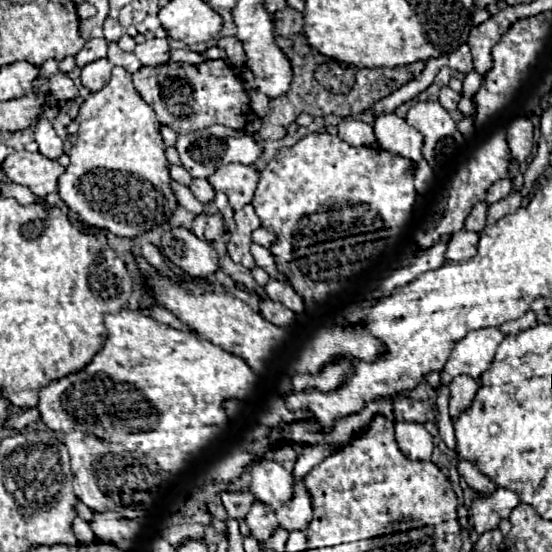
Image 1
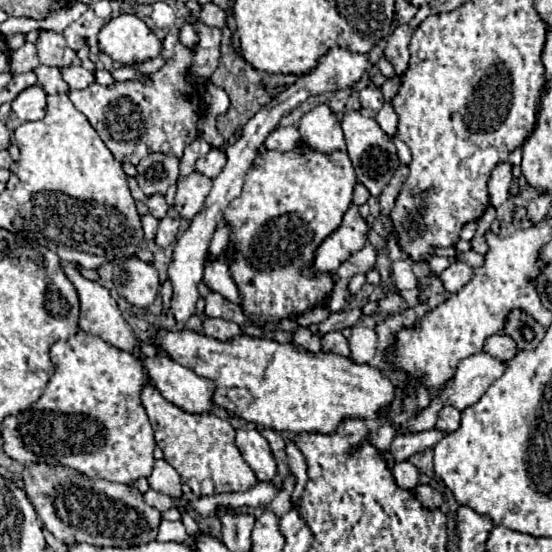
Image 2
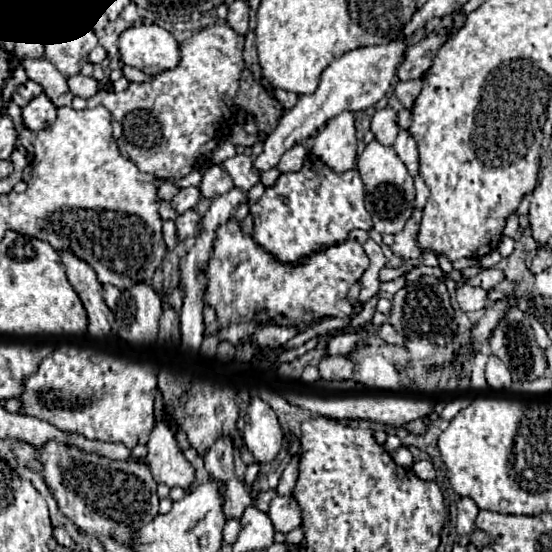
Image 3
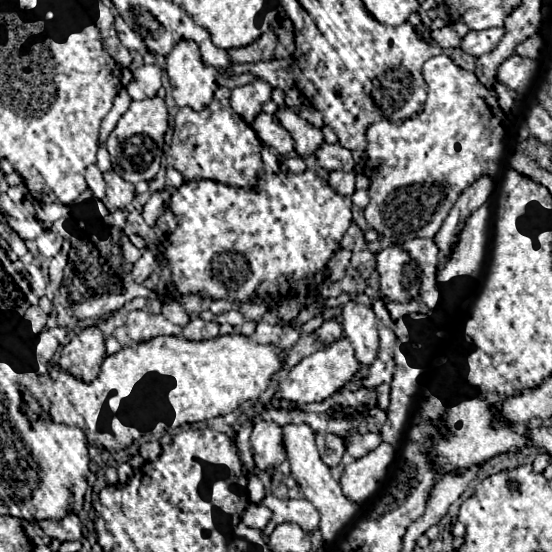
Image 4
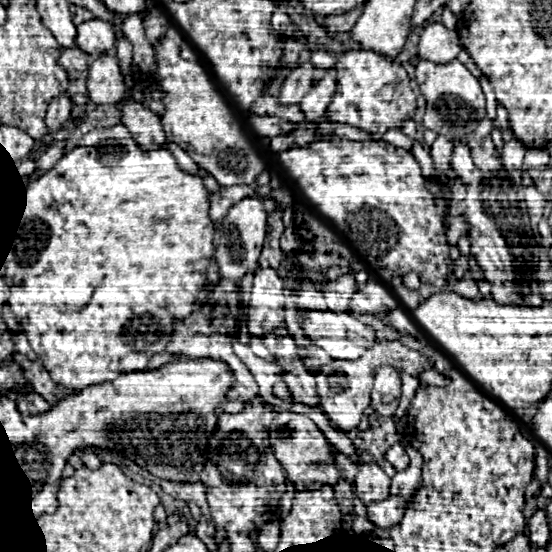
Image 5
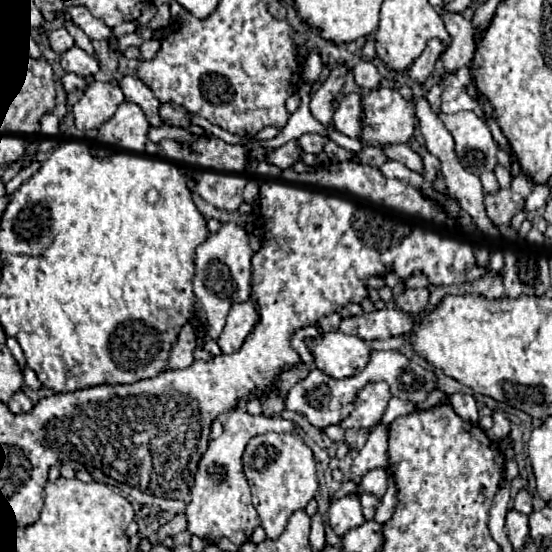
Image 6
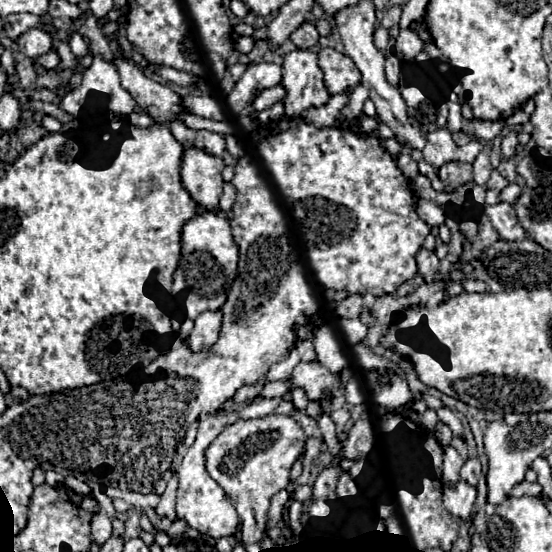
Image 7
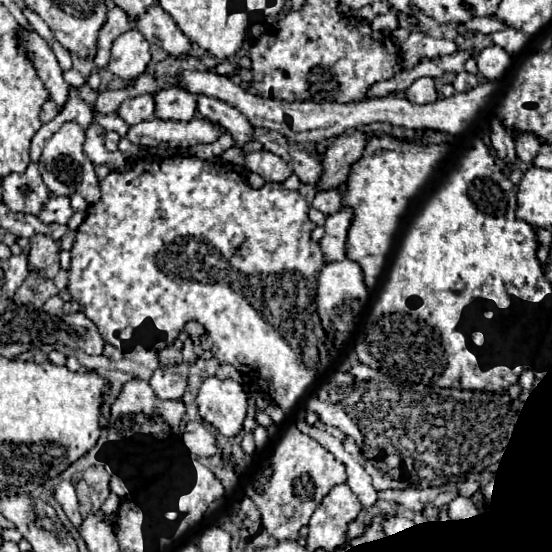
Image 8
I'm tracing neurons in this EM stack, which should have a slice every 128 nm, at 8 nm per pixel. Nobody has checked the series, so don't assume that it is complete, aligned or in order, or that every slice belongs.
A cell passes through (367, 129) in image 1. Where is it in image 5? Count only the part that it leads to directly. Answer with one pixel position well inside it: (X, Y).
(321, 58)

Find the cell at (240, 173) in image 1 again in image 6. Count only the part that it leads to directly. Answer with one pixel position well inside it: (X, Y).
(321, 103)

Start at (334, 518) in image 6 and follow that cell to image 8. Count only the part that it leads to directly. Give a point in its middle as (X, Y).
(214, 543)

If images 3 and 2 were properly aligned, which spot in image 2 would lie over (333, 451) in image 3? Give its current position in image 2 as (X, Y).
(334, 475)

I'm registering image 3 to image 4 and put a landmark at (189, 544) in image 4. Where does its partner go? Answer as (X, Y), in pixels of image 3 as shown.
(350, 540)

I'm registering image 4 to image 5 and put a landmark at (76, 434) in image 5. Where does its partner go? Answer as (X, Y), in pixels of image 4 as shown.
(538, 447)

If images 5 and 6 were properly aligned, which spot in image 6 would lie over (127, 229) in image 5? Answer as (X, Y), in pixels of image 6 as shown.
(113, 235)

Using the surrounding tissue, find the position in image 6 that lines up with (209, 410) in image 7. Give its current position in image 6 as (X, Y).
(232, 419)

